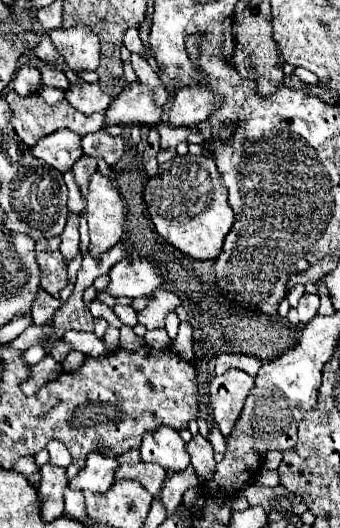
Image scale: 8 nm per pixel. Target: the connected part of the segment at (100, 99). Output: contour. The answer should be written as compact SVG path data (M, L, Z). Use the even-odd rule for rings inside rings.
M84 83L84 85L72 85L72 89L66 93L66 99L72 107L76 107L84 115L92 115L96 111L106 111L112 103L112 95L104 93L98 83Z

